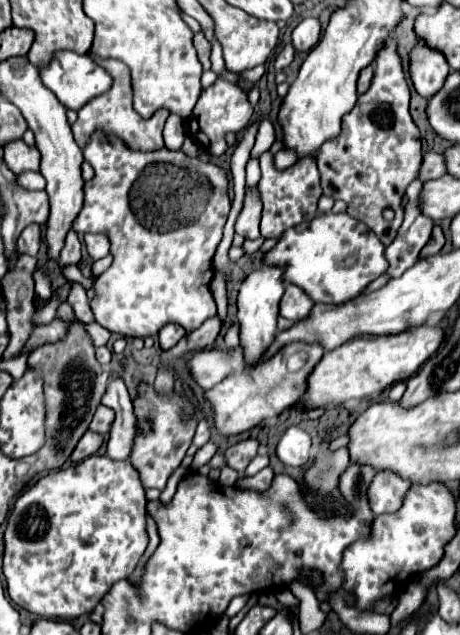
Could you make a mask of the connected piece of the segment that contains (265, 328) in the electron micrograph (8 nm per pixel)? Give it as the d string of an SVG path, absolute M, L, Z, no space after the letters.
M261 266L253 270L241 284L239 300L237 300L237 320L241 324L241 344L247 354L247 368L255 366L267 344L277 334L277 316L279 316L279 300L283 296L283 268L279 266Z

